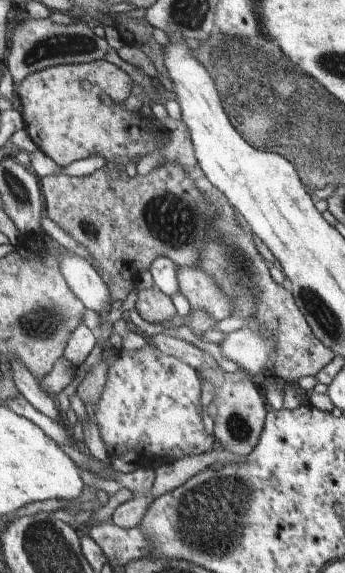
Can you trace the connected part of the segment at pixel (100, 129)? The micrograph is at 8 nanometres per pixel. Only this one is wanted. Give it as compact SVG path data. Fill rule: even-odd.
M99 59L90 63L57 65L27 75L16 86L16 93L27 134L62 168L95 155L103 156L108 165L121 160L121 148L129 134L127 130L133 126L123 122L125 112L121 112L121 104L131 95L131 88L133 79L129 74L107 59ZM101 92L107 94L113 106L101 102Z

